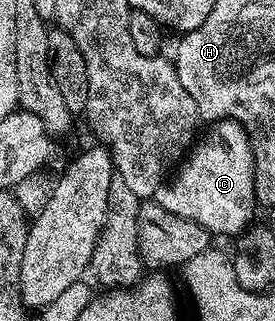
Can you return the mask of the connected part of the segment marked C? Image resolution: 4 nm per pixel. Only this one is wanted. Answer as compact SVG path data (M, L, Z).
M218 120L209 128L212 129L205 134L204 141L202 136L199 143L187 153L183 163L175 169L171 179L161 184L154 199L166 210L170 210L170 214L182 214L182 218L190 218L190 222L198 222L198 226L202 226L213 237L233 236L236 238L253 223L252 215L258 211L256 159L252 153L252 144L248 141L248 131L236 120Z

